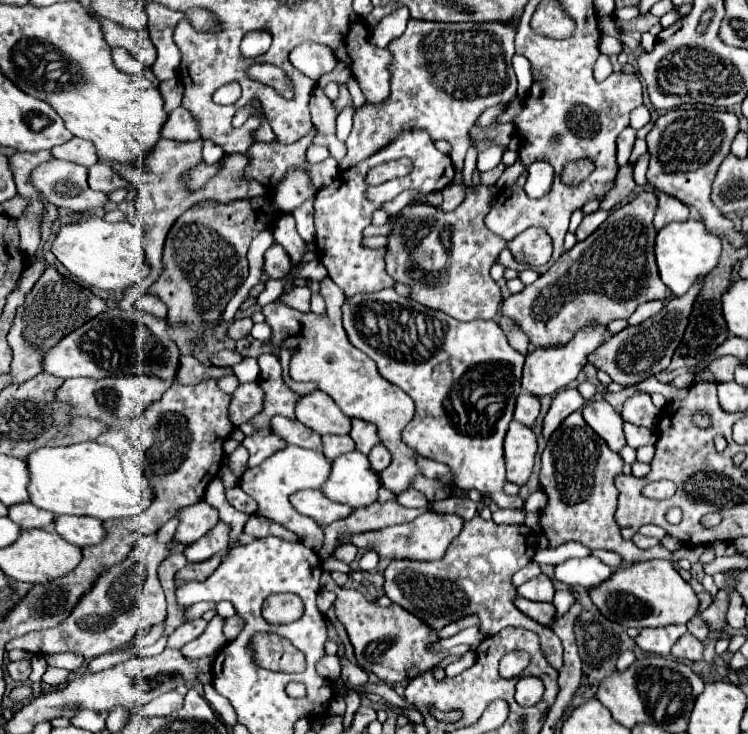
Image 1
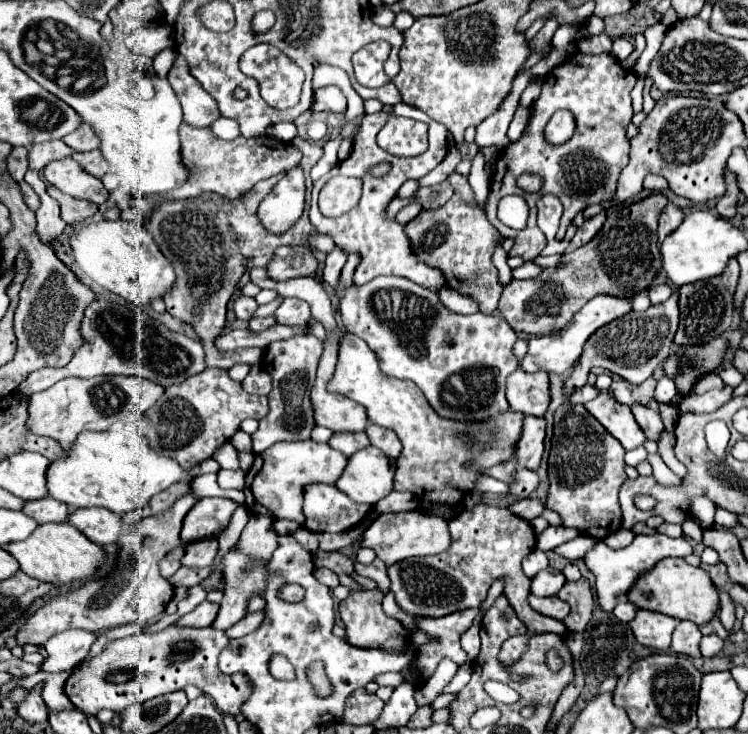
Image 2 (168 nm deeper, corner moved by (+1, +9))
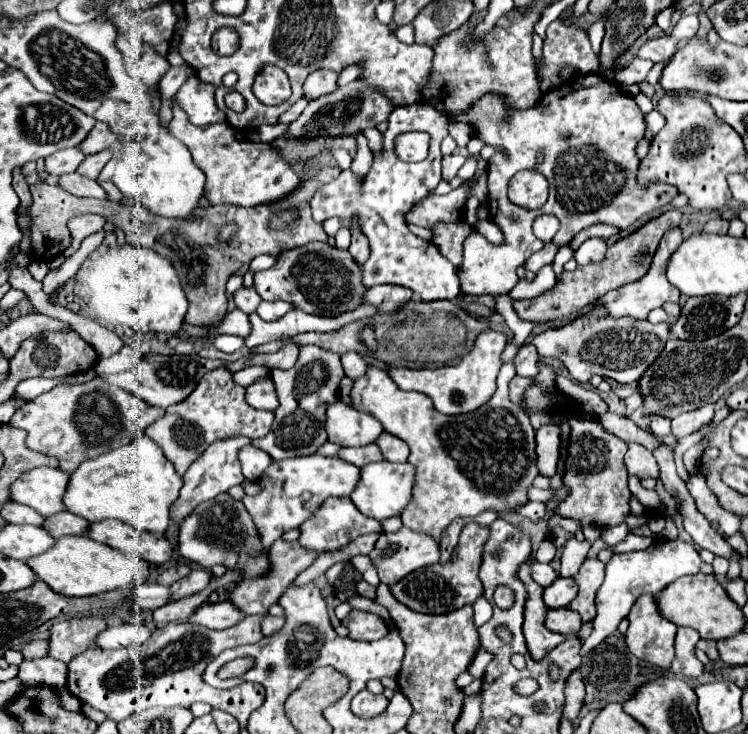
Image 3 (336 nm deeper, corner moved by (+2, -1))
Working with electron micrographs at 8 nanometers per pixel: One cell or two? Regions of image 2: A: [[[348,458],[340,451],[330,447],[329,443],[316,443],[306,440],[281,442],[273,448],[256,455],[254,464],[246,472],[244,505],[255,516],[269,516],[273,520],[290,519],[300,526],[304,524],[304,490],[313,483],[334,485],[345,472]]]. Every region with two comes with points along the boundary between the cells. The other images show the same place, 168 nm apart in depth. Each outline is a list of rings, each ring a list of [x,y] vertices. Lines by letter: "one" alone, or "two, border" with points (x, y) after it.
A: one

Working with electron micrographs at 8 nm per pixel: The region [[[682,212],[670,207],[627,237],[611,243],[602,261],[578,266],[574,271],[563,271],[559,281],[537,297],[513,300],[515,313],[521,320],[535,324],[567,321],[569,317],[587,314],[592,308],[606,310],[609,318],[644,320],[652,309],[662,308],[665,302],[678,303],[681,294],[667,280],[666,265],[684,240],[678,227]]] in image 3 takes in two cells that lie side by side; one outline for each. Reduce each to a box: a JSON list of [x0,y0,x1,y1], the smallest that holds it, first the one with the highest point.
[[512,208,683,323],[592,227,684,319]]

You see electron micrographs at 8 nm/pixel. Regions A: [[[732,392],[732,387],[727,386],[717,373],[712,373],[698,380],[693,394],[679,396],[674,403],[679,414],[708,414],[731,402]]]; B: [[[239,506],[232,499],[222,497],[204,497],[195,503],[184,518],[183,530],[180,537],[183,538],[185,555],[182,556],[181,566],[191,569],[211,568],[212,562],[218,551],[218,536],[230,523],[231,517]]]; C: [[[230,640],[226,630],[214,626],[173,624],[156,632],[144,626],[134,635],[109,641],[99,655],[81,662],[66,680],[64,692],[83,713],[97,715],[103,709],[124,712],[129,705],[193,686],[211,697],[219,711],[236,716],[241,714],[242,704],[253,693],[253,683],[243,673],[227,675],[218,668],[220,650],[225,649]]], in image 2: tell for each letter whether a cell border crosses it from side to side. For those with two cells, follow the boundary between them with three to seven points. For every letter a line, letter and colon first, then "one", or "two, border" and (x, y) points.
A: two, border (727, 386), (721, 389), (711, 389), (703, 393), (693, 394)
B: two, border (215, 539), (195, 540), (184, 545)
C: one

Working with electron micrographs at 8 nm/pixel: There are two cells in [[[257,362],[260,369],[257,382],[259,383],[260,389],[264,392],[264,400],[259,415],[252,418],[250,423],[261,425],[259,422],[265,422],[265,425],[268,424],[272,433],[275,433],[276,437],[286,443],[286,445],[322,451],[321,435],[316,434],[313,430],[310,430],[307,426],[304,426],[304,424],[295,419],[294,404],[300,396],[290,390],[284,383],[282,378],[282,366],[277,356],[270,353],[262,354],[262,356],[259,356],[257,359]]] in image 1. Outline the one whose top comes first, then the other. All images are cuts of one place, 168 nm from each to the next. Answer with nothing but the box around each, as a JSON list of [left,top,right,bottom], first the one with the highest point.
[[250,353,300,425],[268,415,322,451]]

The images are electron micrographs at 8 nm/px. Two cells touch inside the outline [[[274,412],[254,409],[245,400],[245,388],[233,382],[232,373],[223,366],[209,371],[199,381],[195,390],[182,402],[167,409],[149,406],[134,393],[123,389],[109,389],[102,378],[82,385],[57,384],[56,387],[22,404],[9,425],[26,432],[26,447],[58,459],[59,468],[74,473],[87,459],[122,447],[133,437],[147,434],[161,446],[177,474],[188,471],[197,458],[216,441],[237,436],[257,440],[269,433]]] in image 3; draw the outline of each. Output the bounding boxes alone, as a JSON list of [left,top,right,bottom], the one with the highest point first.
[[145,366,274,475],[9,378,165,473]]

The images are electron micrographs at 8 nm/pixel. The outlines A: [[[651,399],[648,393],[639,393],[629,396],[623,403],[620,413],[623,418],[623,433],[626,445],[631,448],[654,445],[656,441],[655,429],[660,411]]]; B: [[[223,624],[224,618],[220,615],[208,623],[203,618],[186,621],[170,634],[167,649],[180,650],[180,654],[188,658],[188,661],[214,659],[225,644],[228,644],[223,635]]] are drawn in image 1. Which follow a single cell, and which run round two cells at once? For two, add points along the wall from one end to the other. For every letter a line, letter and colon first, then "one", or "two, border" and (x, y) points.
A: two, border (623, 421), (651, 427), (654, 430)
B: two, border (208, 623), (202, 633), (179, 649)

